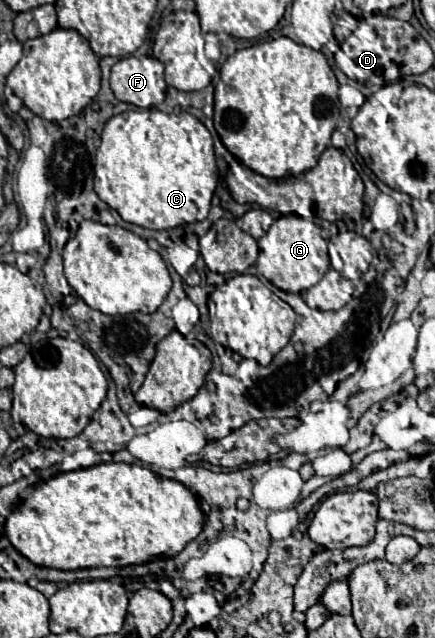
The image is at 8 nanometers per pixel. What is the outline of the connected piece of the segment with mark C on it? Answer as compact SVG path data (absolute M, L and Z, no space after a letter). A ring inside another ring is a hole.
M134 108L111 117L100 141L93 167L94 190L123 221L161 231L207 217L218 173L213 138L197 117Z

